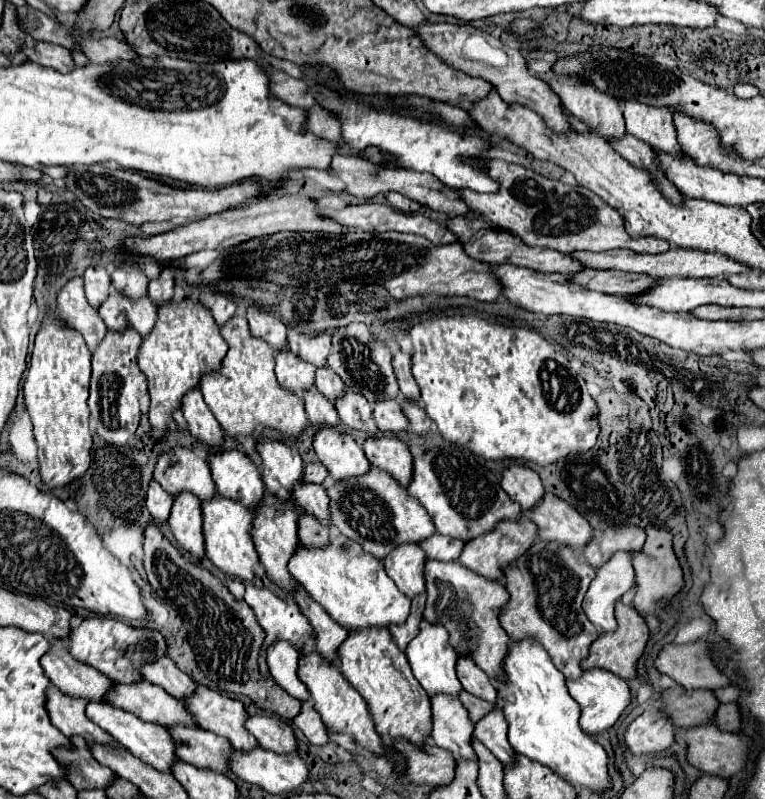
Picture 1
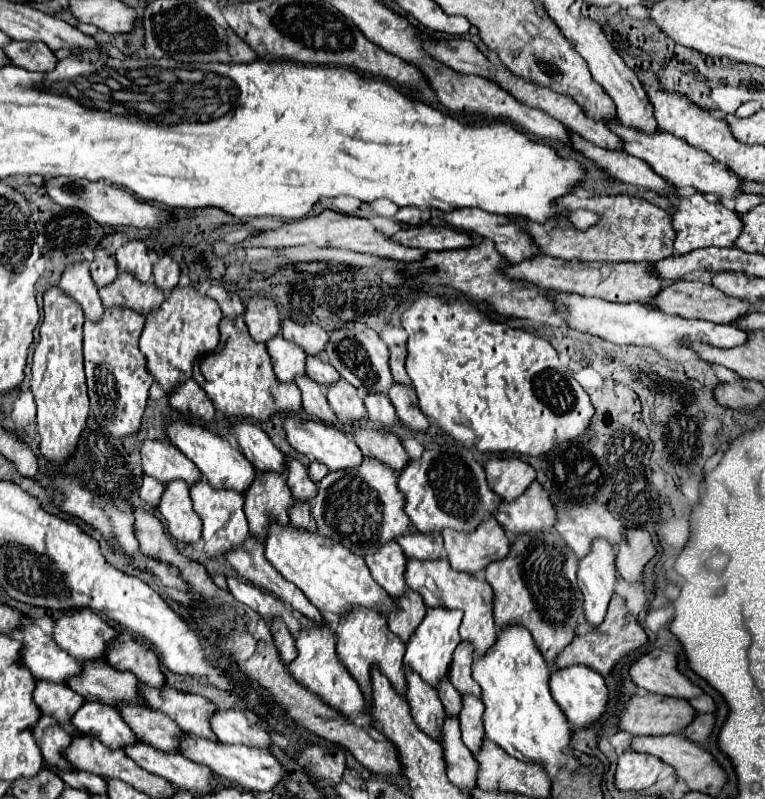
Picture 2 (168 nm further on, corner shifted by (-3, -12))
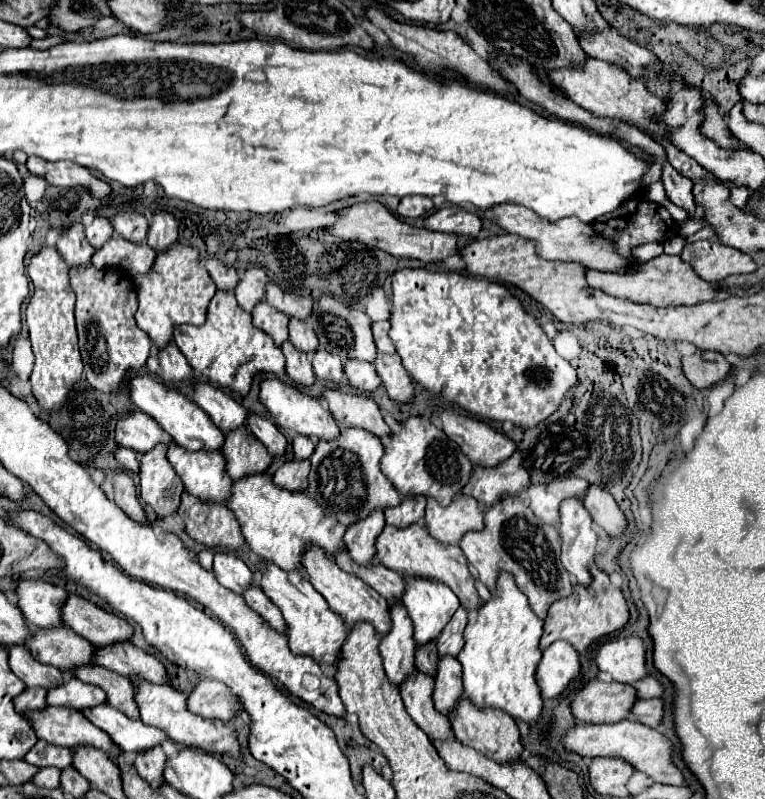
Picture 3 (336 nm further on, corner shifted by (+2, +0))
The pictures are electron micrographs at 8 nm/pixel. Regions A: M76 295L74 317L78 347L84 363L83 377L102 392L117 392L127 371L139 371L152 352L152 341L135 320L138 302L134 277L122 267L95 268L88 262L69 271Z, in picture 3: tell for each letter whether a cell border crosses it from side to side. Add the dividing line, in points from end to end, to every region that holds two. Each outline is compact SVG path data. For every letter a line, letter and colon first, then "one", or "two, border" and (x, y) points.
A: one

